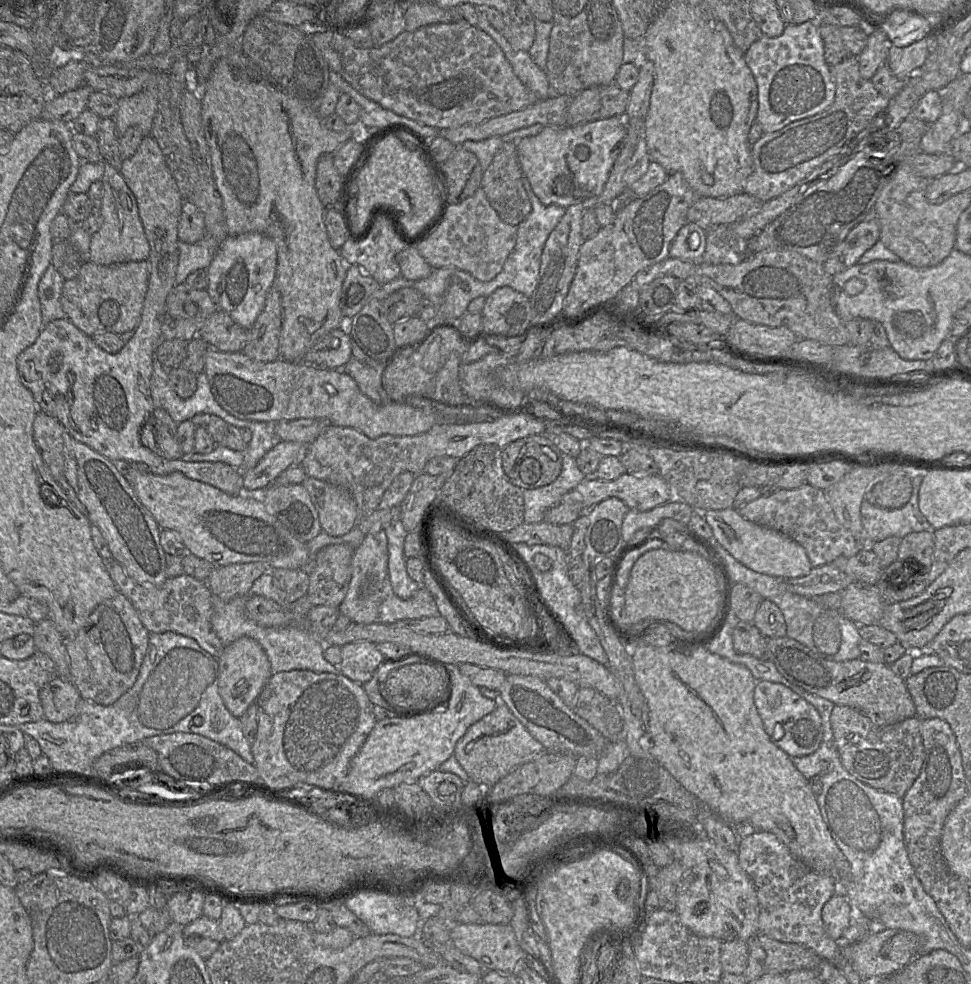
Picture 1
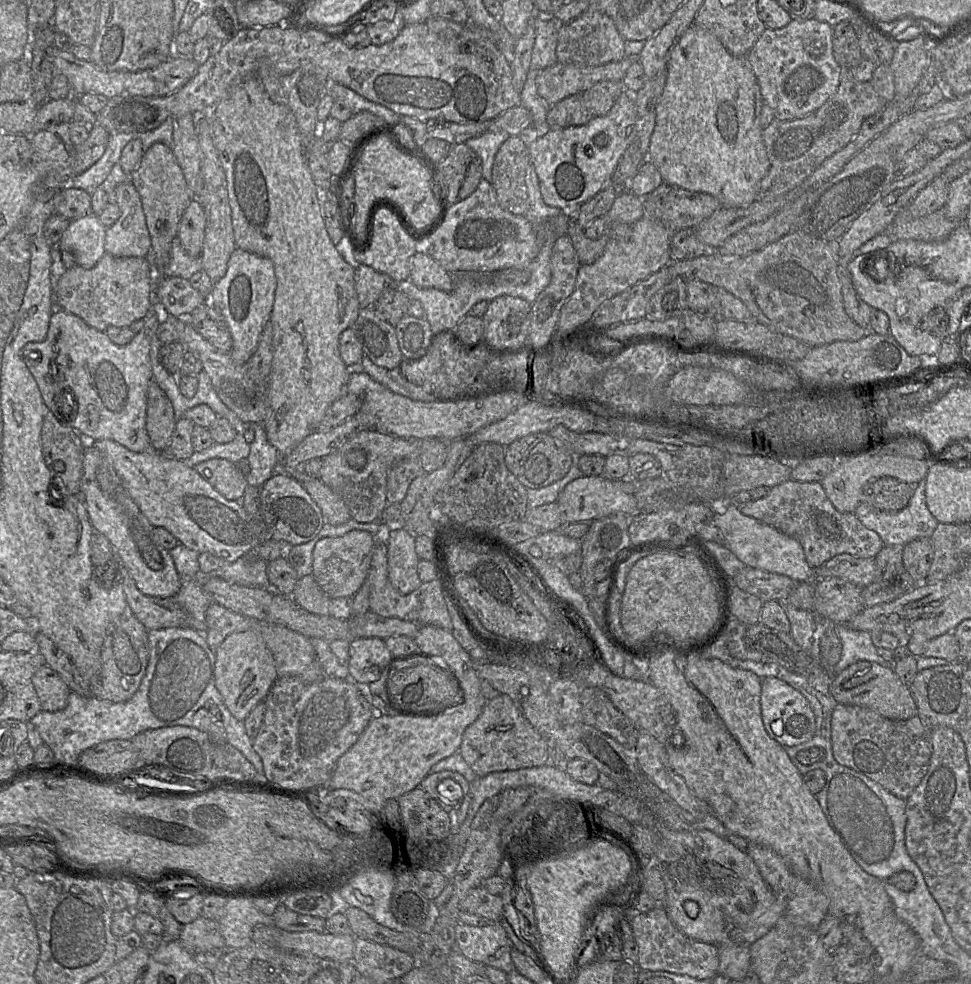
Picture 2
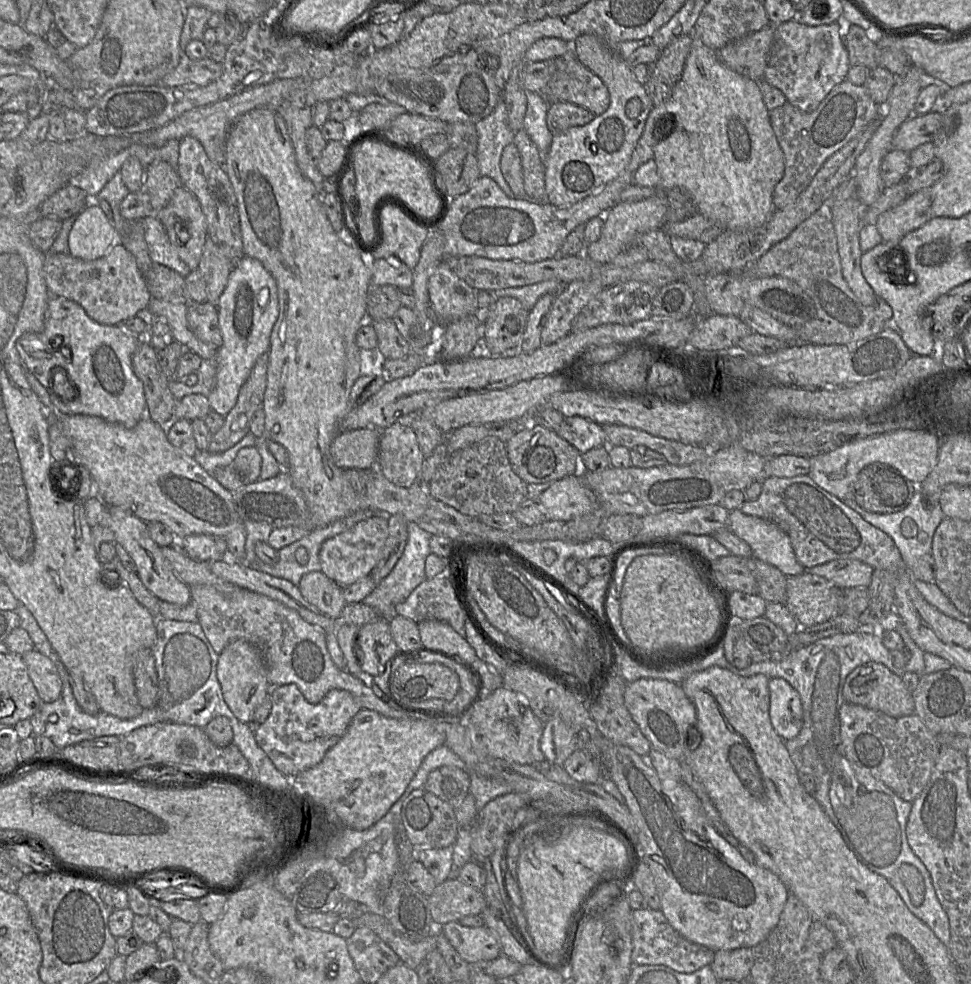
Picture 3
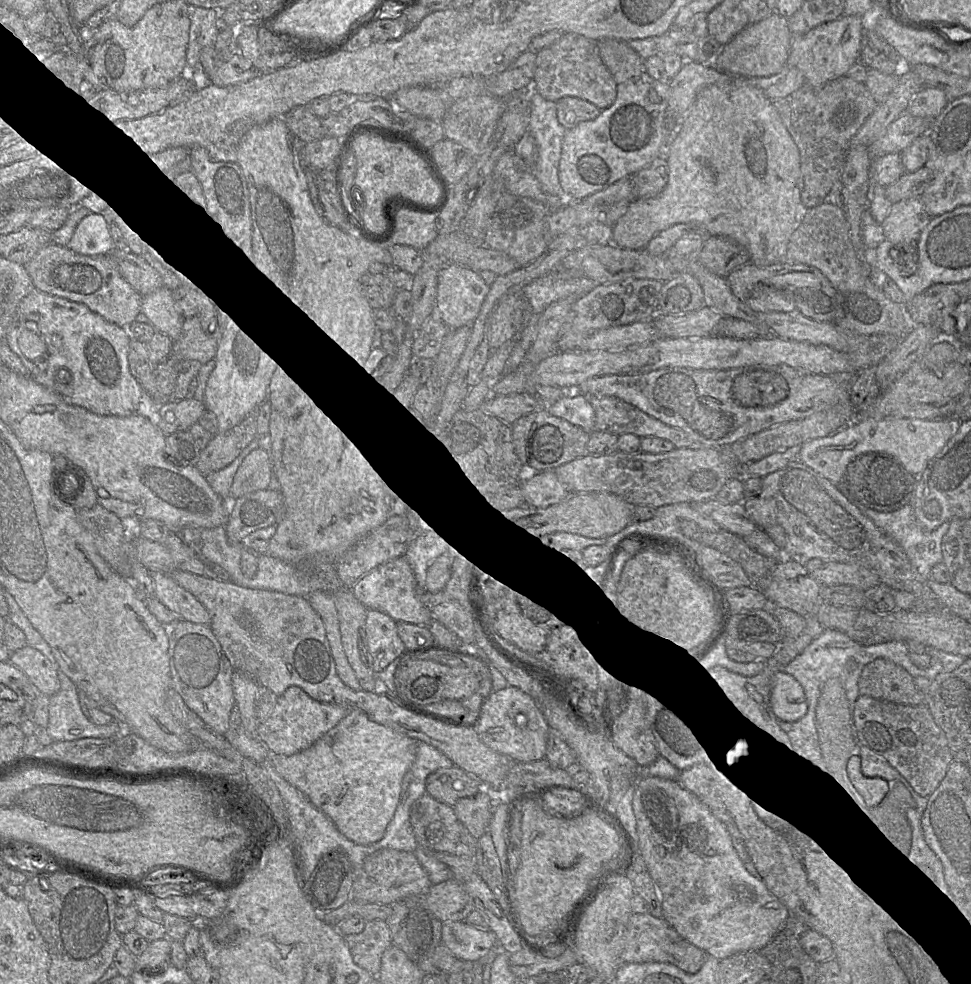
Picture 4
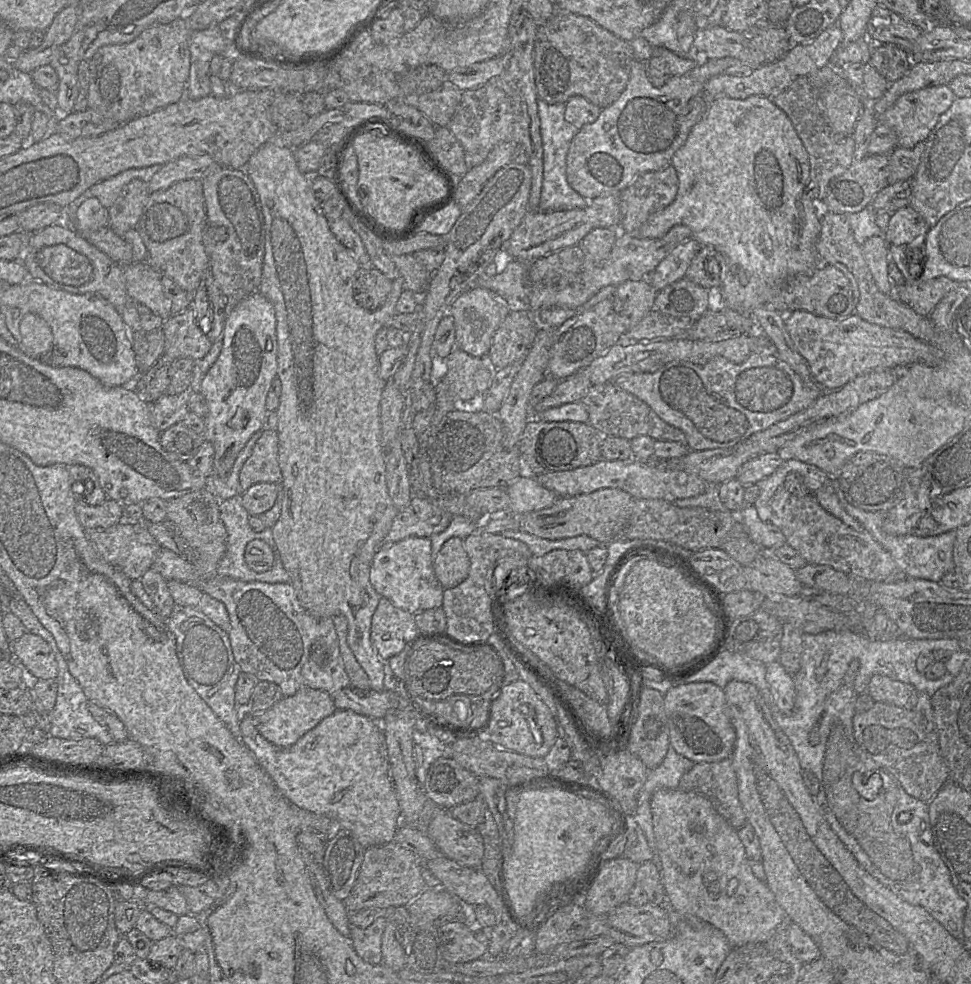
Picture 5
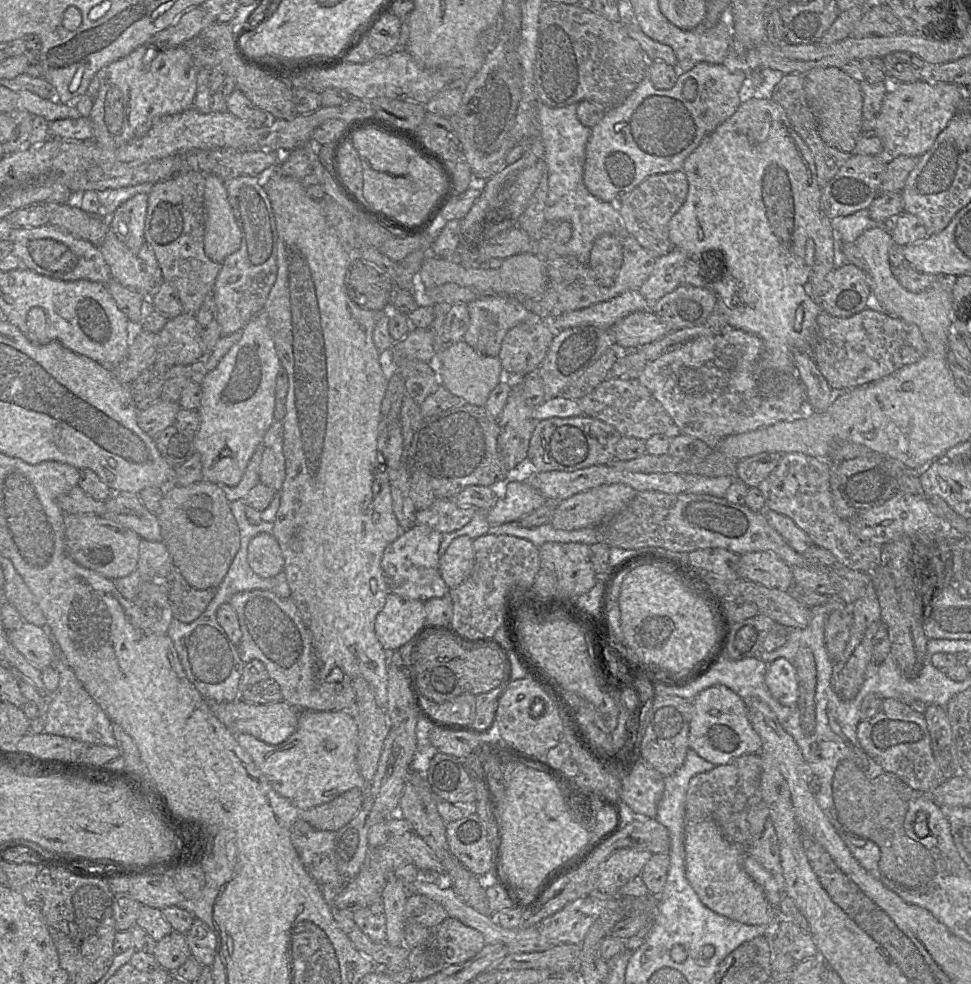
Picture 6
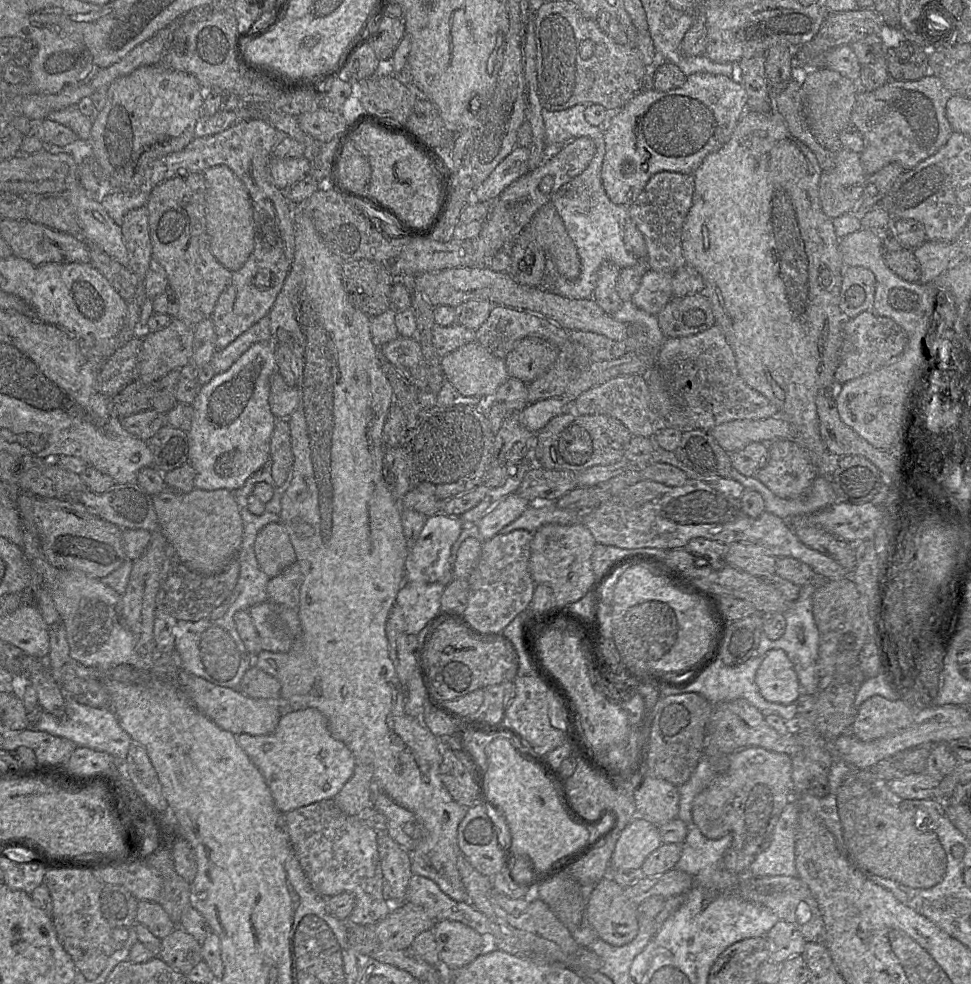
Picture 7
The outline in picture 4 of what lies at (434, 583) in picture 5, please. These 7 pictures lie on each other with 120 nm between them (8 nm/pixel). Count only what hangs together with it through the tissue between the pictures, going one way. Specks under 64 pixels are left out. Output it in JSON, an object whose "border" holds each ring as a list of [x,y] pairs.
{"border":[[[404,556],[381,564],[360,576],[354,584],[354,592],[368,609],[384,612],[395,622],[428,625],[431,621],[431,613],[420,599],[414,573]]]}

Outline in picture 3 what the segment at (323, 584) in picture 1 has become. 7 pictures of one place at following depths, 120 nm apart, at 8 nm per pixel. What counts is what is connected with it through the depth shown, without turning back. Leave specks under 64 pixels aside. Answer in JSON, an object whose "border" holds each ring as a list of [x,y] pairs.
{"border":[[[372,516],[324,541],[319,551],[320,572],[341,588],[346,588],[359,579],[369,576],[373,568],[383,557],[383,548],[388,537],[389,517]]]}

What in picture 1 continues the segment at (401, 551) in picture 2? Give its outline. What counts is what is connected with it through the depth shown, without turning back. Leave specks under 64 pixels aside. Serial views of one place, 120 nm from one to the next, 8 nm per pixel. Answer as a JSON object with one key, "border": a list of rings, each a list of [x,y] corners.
{"border":[[[394,527],[385,529],[388,549],[388,576],[394,594],[400,599],[409,599],[420,587],[408,575],[406,557],[403,553],[404,538],[397,535]]]}

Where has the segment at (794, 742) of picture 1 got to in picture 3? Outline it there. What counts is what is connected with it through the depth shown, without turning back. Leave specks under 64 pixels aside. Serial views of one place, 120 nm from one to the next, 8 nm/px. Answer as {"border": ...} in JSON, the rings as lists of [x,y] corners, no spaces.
{"border":[[[770,678],[769,717],[779,737],[783,740],[795,738],[803,725],[803,709],[799,693],[783,678]]]}

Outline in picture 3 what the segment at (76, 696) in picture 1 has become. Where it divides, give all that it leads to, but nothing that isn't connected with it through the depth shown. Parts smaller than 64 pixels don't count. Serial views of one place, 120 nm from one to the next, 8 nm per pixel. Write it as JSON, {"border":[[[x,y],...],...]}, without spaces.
{"border":[[[35,649],[23,654],[22,658],[43,703],[56,701],[62,692],[62,680],[54,663]]]}

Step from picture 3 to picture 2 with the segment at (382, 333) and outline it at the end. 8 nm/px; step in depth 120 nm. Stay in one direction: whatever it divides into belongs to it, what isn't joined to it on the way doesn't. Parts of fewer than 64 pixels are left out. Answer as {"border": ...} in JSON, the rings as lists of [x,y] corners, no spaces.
{"border":[[[374,307],[360,308],[352,328],[365,356],[386,370],[399,368],[404,356],[399,348],[395,326],[388,323]]]}

